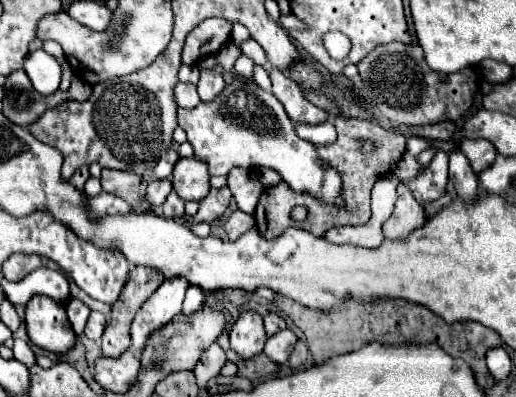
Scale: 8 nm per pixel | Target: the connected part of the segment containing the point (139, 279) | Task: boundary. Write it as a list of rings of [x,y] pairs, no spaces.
[[[133,266],[117,302],[111,306],[111,318],[103,332],[103,356],[117,358],[129,348],[131,320],[137,308],[161,286],[163,280],[165,276],[161,276],[157,268]]]

